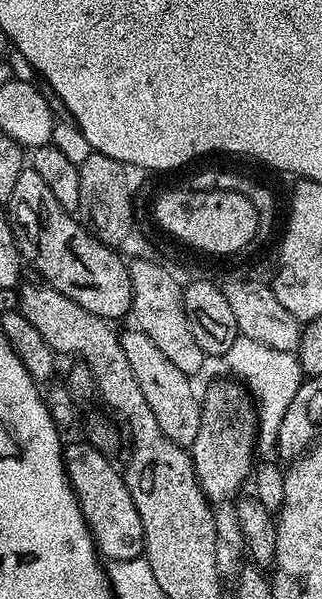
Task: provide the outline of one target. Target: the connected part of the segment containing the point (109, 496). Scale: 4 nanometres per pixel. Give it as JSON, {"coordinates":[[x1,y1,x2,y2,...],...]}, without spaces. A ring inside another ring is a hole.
{"coordinates":[[87,441,64,447,64,471,82,509,82,517,90,529,97,552,112,563,138,559,144,554,142,519,138,517,138,509,134,509,134,497,130,497,130,489,124,484,123,474,108,459,111,458,105,452]]}

